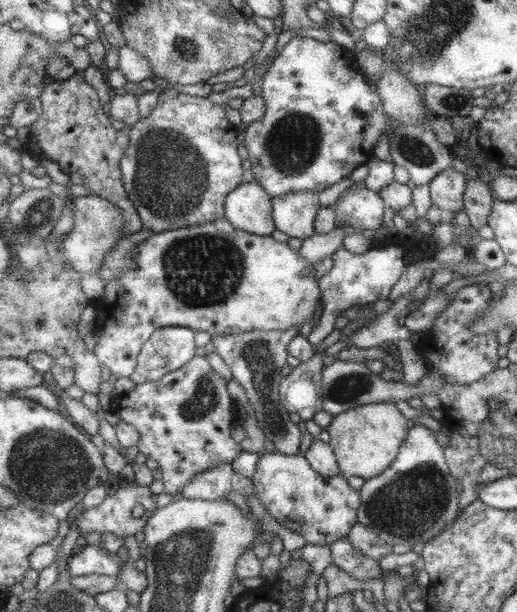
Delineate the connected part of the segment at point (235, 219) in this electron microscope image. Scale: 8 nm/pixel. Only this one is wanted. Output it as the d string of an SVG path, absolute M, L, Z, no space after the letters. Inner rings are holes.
M253 179L243 181L226 194L223 217L237 231L251 235L270 236L275 230L271 198Z

